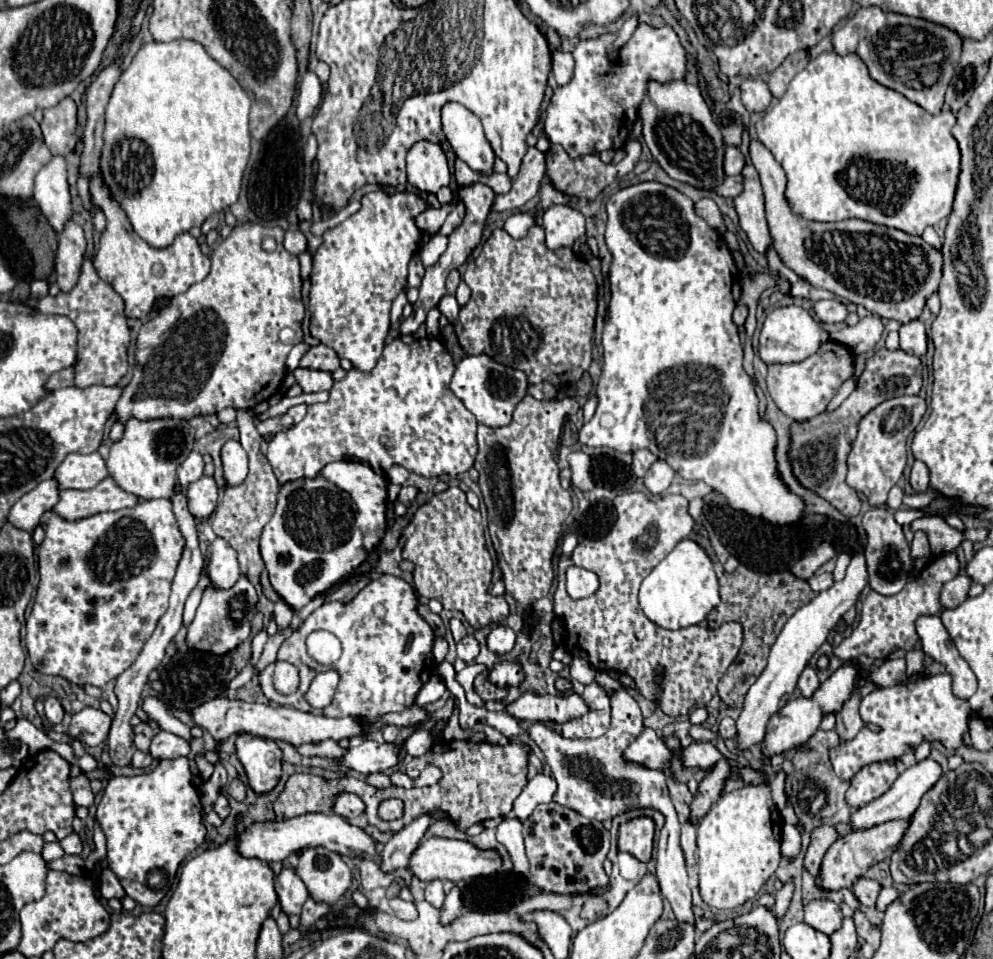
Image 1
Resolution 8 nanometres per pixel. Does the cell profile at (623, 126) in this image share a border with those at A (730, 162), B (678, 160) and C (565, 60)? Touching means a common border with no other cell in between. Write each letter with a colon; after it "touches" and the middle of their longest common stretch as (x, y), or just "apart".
A: apart
B: touches (656, 82)
C: touches (572, 73)

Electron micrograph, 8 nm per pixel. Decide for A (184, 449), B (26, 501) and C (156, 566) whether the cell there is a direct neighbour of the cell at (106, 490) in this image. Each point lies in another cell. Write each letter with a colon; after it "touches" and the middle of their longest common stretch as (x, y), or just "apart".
A: touches (123, 488)
B: touches (58, 501)
C: touches (94, 513)

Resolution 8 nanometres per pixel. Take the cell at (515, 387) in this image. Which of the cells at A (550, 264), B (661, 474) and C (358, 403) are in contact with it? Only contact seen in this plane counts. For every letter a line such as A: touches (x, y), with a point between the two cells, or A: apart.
A: touches (501, 363)
B: apart
C: touches (459, 398)

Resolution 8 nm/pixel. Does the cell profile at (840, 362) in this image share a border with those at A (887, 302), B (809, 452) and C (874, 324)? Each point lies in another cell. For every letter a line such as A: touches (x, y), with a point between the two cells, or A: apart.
A: apart
B: touches (811, 418)
C: touches (844, 345)

